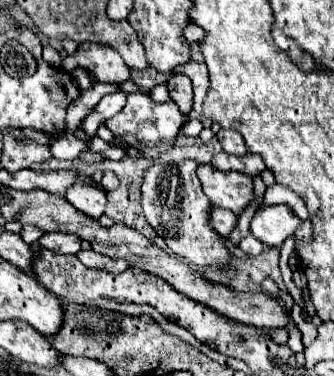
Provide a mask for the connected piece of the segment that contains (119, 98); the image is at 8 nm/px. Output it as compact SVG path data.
M118 91L118 93L112 93L112 95L104 95L104 97L100 99L100 103L94 107L94 111L84 119L82 129L84 129L90 137L94 137L94 135L96 135L96 129L98 129L98 123L100 123L102 119L110 119L110 117L114 117L116 113L120 113L122 107L126 105L126 97L128 97L128 93L124 93L124 91Z

